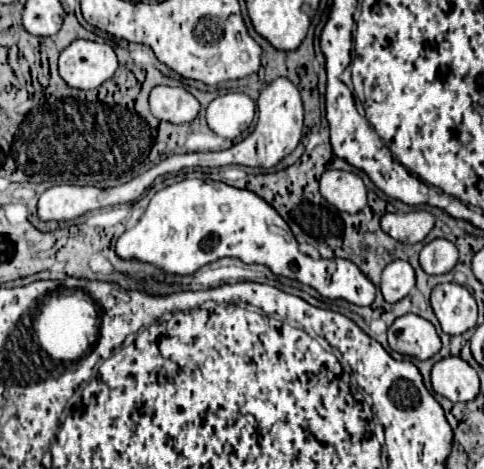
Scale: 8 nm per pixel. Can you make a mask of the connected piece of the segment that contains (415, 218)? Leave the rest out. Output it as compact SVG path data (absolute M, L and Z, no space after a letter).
M416 210L406 214L394 212L394 214L384 214L380 226L394 240L404 244L416 244L424 240L428 232L434 228L434 216L426 210Z

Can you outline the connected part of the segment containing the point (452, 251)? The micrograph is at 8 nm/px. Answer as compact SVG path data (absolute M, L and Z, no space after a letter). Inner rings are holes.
M436 238L420 250L420 266L426 274L446 274L458 262L458 248L446 240Z

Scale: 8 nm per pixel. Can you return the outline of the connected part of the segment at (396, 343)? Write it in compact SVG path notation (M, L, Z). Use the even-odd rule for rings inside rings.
M404 314L388 328L388 344L392 350L426 360L440 350L440 338L432 322L418 314Z

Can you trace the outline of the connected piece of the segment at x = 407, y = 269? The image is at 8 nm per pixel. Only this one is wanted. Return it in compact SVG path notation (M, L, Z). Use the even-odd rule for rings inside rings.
M394 260L384 268L380 290L386 302L402 300L414 290L414 286L416 286L416 276L406 260Z

